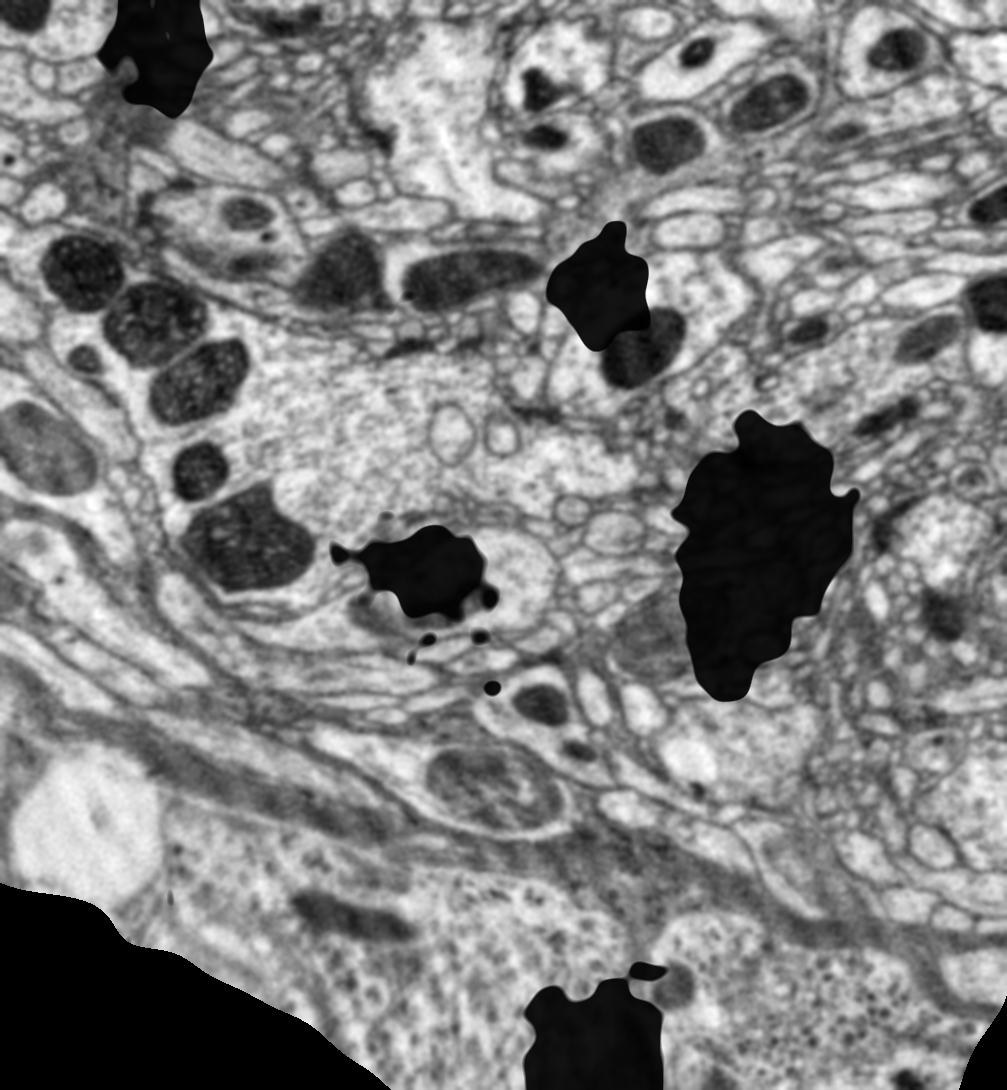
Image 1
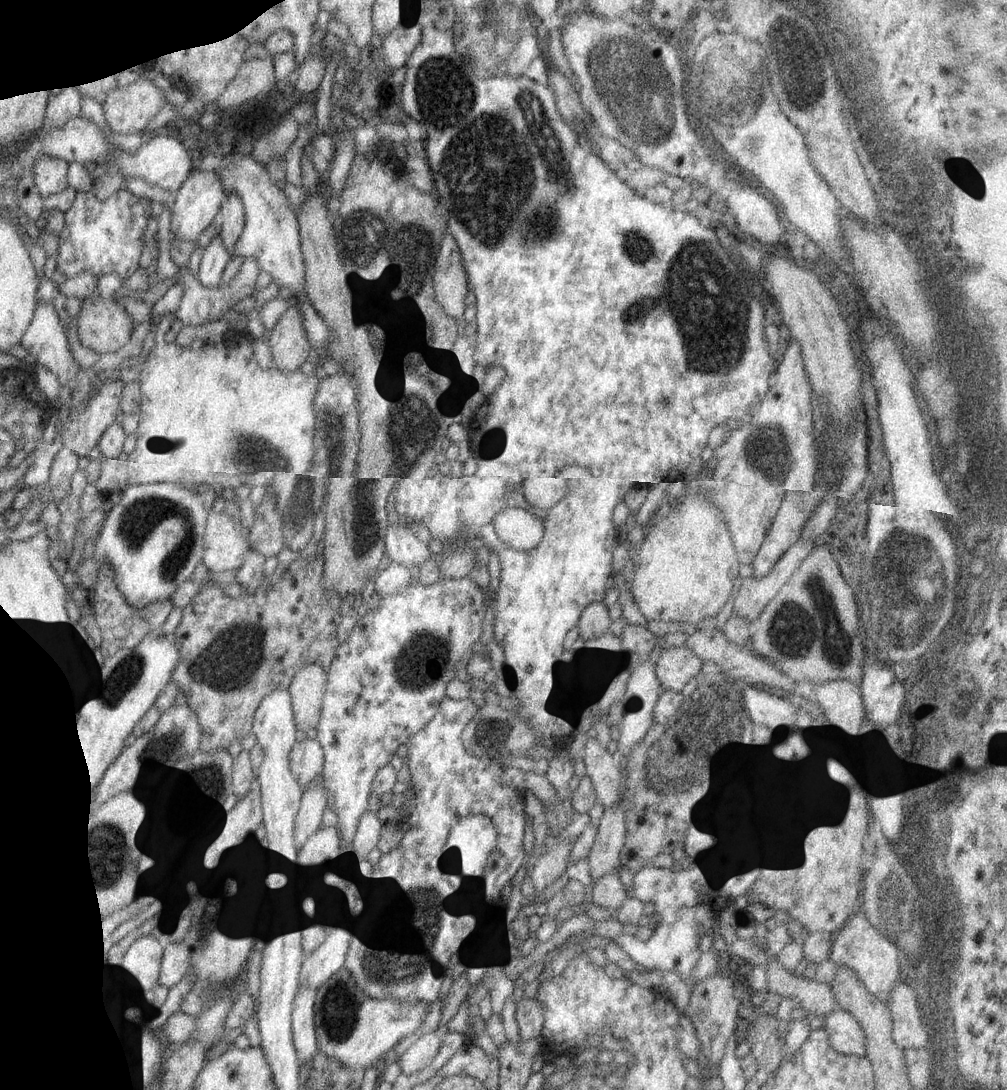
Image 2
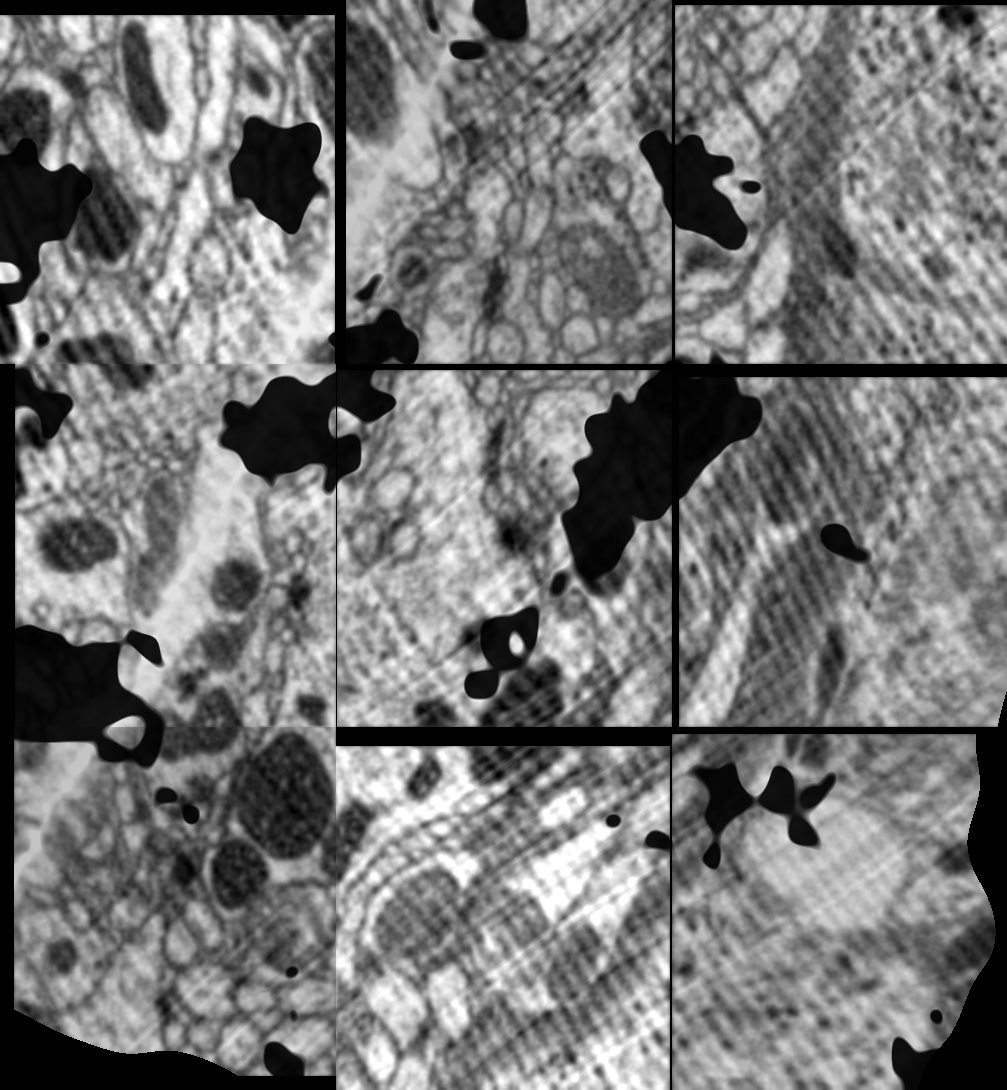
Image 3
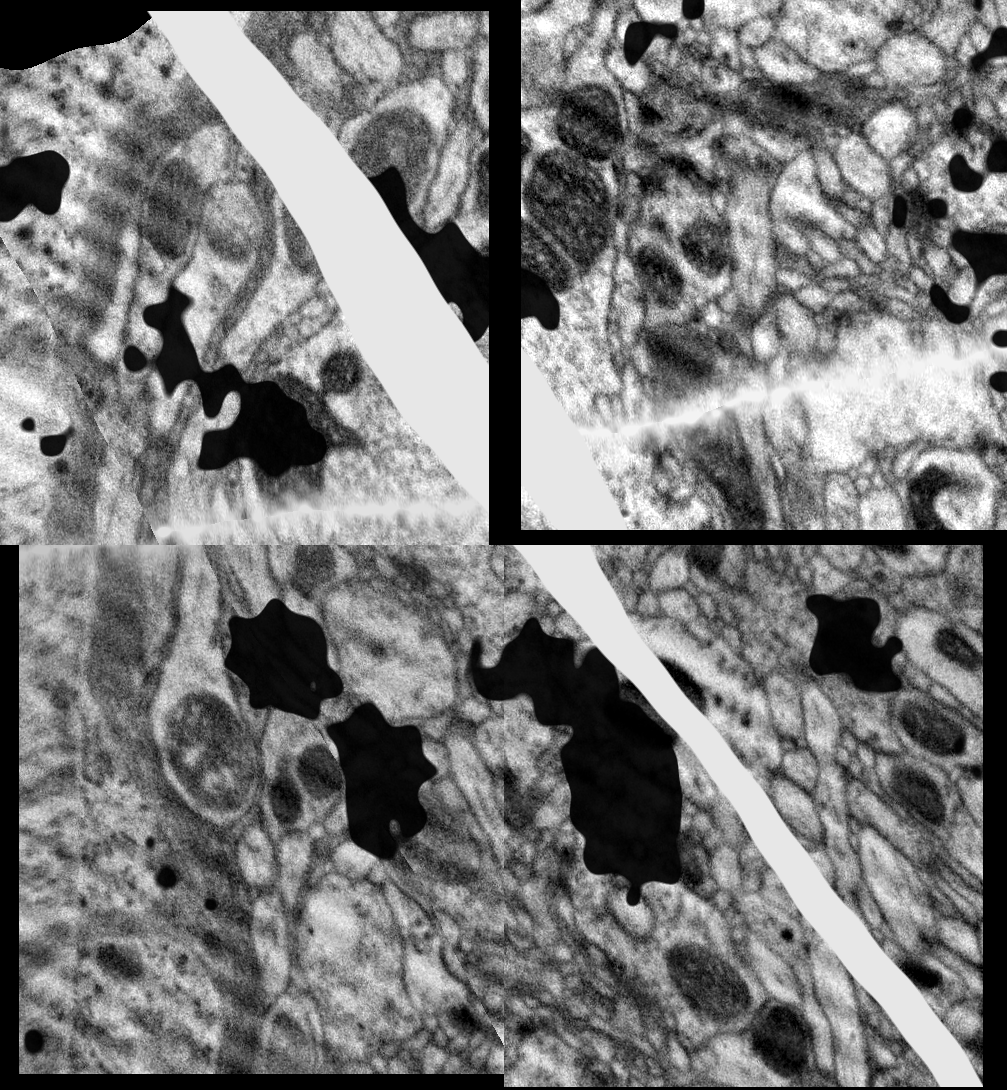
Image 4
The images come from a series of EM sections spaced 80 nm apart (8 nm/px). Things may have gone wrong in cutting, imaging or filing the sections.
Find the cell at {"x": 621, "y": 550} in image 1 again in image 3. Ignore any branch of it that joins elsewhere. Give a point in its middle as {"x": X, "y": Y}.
{"x": 504, "y": 345}

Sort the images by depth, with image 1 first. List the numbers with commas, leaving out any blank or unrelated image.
1, 4, 2, 3

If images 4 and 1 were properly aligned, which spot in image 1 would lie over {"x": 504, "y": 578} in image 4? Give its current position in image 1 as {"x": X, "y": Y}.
{"x": 467, "y": 416}

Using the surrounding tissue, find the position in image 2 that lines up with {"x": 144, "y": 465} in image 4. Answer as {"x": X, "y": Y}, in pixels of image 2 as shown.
{"x": 875, "y": 310}

